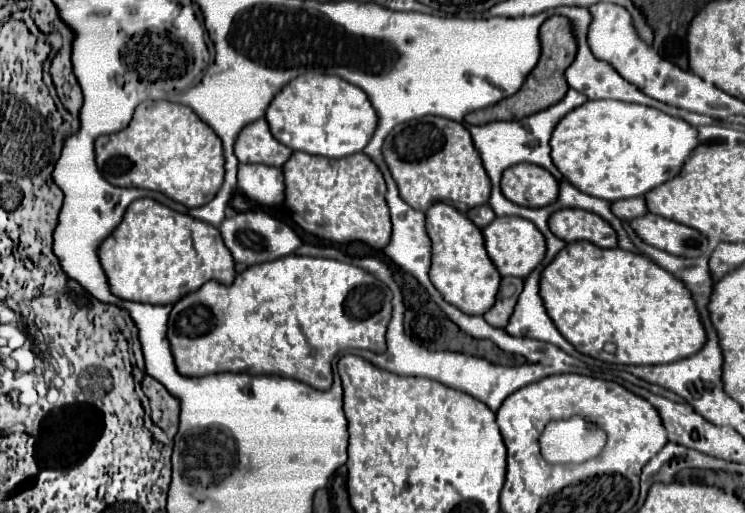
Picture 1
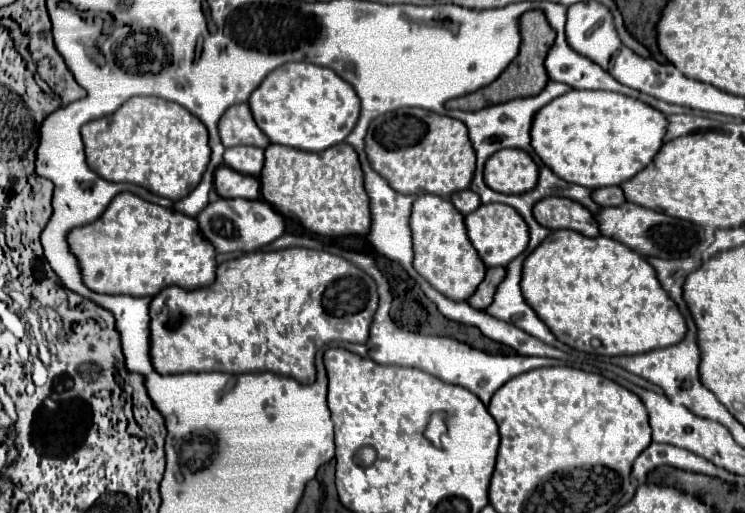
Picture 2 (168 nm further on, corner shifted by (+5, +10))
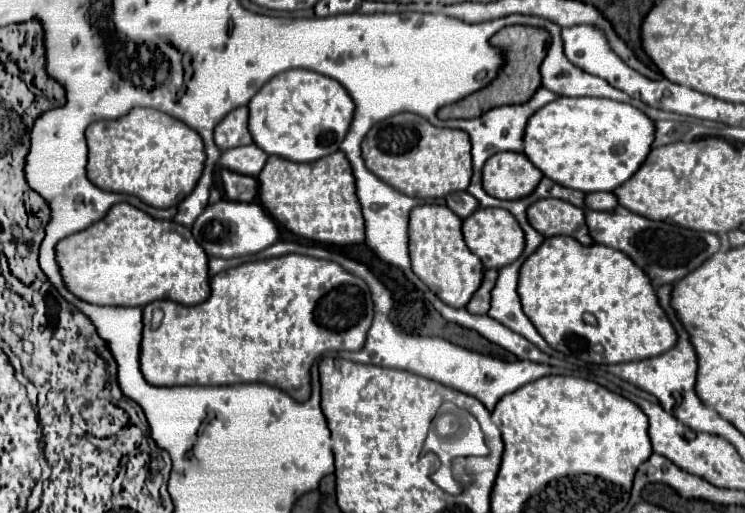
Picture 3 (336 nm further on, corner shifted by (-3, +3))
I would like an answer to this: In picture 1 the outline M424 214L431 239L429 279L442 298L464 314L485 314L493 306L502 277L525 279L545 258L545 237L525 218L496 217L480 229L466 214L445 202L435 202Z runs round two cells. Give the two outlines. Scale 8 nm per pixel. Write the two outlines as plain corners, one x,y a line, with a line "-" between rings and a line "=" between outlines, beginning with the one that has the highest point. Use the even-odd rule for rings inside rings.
435,202
424,214
425,229
431,239
429,279
446,302
464,314
482,316
493,306
502,276
487,255
481,229
445,202
=
496,217
493,222
481,229
487,255
502,277
525,279
545,258
547,251
545,237
530,220
520,217

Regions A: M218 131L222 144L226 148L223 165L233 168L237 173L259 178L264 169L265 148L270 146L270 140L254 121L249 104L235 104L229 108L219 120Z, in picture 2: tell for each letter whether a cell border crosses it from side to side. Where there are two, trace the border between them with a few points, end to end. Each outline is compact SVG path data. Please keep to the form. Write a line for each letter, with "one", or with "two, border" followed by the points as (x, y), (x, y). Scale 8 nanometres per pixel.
A: two, border (226, 148), (234, 145), (252, 145), (264, 150)

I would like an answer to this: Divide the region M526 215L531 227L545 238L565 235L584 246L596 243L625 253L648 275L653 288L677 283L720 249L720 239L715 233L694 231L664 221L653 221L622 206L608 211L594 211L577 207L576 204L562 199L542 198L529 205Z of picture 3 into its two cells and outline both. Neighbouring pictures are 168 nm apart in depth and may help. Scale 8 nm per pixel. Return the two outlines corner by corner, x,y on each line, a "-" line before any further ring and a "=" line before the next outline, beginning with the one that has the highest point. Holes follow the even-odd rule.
542,198
526,211
528,223
545,238
565,235
584,246
592,245
585,220
585,209
558,198
=
622,206
608,211
585,209
585,220
592,242
625,253
648,275
653,288
677,283
720,249
720,239
715,233
694,231
664,221
653,221

